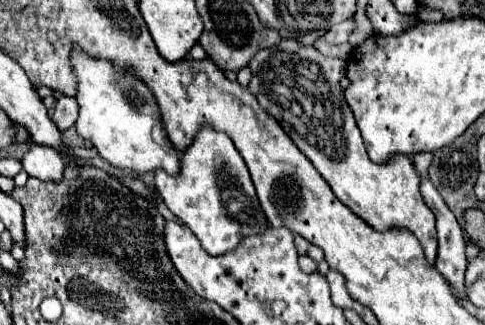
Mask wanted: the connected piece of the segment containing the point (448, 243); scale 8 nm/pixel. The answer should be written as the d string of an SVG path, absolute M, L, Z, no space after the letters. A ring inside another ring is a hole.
M419 153L413 157L415 169L421 175L421 195L427 201L427 205L431 207L431 211L437 217L437 235L439 235L439 255L437 255L437 263L435 267L441 271L441 275L447 279L447 283L451 283L457 291L457 299L465 299L465 269L467 269L467 257L465 257L465 241L461 235L461 227L457 223L457 219L453 217L453 213L445 207L445 203L441 201L441 195L437 193L437 189L433 187L433 183L427 177L427 167L431 165L433 153Z

